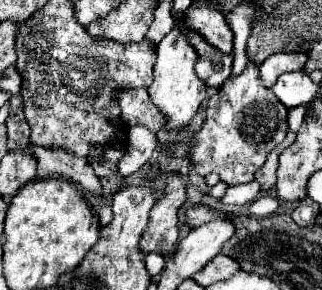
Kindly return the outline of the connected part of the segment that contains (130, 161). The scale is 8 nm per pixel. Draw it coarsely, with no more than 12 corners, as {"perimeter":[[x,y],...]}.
{"perimeter":[[141,125],[131,127],[117,163],[129,177],[151,161],[155,135]]}

